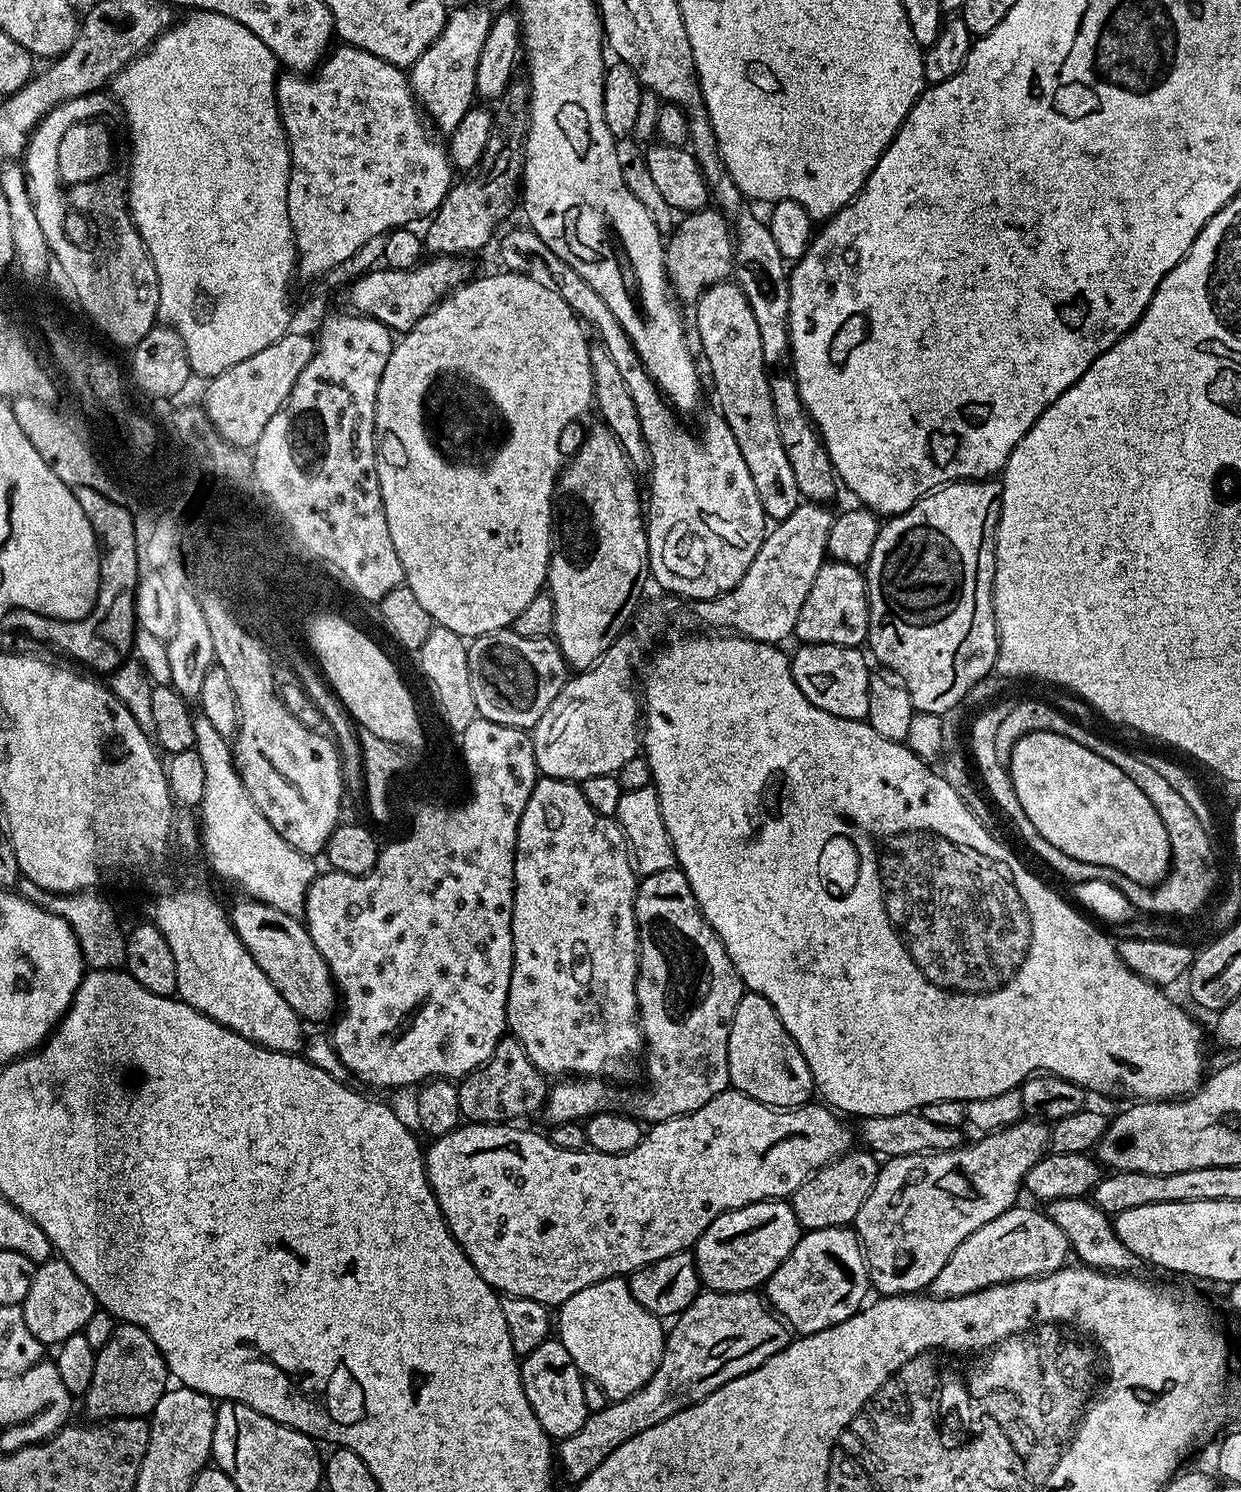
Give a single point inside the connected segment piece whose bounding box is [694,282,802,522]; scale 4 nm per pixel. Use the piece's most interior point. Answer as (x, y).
(725, 325)

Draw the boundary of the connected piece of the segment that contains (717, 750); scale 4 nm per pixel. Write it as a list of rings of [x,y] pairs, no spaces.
[[[704,634],[708,636],[684,636],[681,640],[672,640],[665,648],[660,648],[638,672],[638,688],[642,693],[642,755],[648,760],[652,772],[651,783],[658,794],[658,802],[662,810],[662,822],[666,822],[666,834],[670,834],[670,842],[674,846],[676,862],[681,872],[686,874],[686,882],[690,882],[690,890],[694,890],[694,898],[698,902],[700,912],[710,922],[710,926],[723,942],[726,954],[730,954],[730,962],[738,970],[745,989],[762,994],[778,1010],[778,1018],[782,1018],[782,1026],[794,1038],[798,1050],[802,1050],[802,1058],[806,1058],[806,1066],[810,1066],[810,1074],[816,1083],[815,1091],[825,1096],[823,1099],[837,1113],[849,1112],[855,1118],[866,1116],[885,1116],[886,1114],[902,1114],[923,1110],[930,1102],[943,1100],[984,1100],[1019,1089],[1020,1085],[1033,1074],[1051,1074],[1061,1076],[1079,1084],[1081,1088],[1092,1092],[1112,1092],[1116,1088],[1116,1080],[1132,1098],[1146,1100],[1170,1100],[1183,1098],[1196,1091],[1202,1083],[1204,1072],[1204,1036],[1196,1025],[1196,1020],[1180,1004],[1175,1004],[1167,996],[1165,989],[1159,984],[1151,984],[1146,978],[1134,974],[1124,964],[1118,962],[1116,944],[1104,932],[1095,928],[1093,921],[1087,915],[1075,912],[1073,905],[1067,899],[1063,900],[1056,892],[1051,892],[1034,873],[1003,844],[992,837],[993,833],[974,818],[974,814],[954,794],[954,786],[946,782],[939,771],[936,772],[923,758],[908,749],[907,743],[882,738],[878,730],[874,730],[862,720],[847,720],[838,718],[818,706],[814,706],[798,690],[792,677],[792,662],[789,653],[783,652],[783,647],[775,644],[763,644],[757,640],[747,640],[744,636],[735,634]]]

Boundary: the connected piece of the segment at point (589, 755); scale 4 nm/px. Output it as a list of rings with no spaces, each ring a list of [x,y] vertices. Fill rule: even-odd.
[[[643,605],[633,617],[629,629],[624,633],[621,633],[620,637],[615,640],[607,648],[607,650],[600,656],[599,660],[593,664],[590,668],[573,675],[567,683],[564,684],[562,690],[558,696],[554,698],[550,706],[546,708],[546,713],[542,714],[542,718],[538,720],[534,728],[531,731],[532,745],[534,746],[535,762],[537,771],[548,777],[553,777],[555,780],[570,780],[573,782],[579,782],[586,778],[594,777],[595,775],[610,773],[615,775],[621,768],[632,760],[640,752],[640,698],[636,687],[636,666],[633,666],[634,657],[636,657],[644,648],[644,646],[651,640],[652,632],[656,632],[660,628],[660,623],[664,620],[664,612],[660,608],[651,610],[650,607]]]

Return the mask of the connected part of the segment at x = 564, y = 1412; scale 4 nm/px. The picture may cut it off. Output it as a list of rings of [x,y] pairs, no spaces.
[[[556,1338],[544,1340],[542,1346],[530,1350],[530,1354],[520,1360],[520,1381],[526,1390],[526,1398],[538,1422],[542,1422],[542,1430],[546,1430],[553,1441],[565,1440],[570,1438],[570,1434],[578,1434],[578,1430],[582,1430],[582,1422],[586,1422],[589,1413],[582,1394],[584,1380],[578,1366],[574,1366],[574,1358],[570,1358],[570,1350],[566,1350],[566,1346],[562,1346]]]

